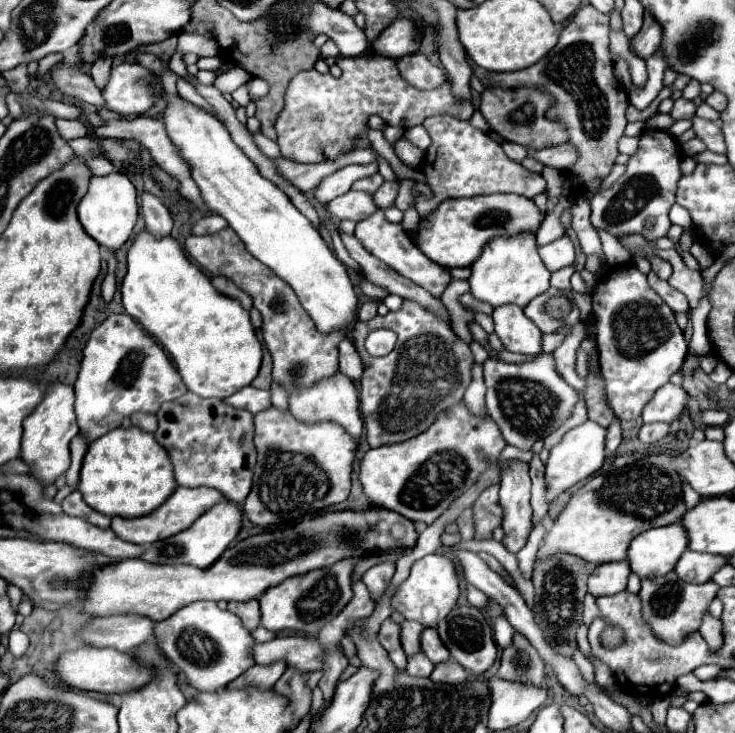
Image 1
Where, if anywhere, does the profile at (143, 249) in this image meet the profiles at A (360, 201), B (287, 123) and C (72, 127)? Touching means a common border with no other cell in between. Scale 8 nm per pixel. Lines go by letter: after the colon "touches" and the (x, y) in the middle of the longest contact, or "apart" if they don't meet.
A: apart
B: apart
C: apart

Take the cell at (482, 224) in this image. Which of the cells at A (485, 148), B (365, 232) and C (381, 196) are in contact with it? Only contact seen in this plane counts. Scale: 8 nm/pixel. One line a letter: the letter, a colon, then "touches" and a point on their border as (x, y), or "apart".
A: touches (466, 197)
B: touches (428, 256)
C: apart

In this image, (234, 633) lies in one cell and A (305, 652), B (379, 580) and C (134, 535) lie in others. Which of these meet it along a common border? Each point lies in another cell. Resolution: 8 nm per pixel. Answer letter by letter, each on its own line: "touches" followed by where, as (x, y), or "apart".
A: touches (249, 653)
B: apart
C: apart

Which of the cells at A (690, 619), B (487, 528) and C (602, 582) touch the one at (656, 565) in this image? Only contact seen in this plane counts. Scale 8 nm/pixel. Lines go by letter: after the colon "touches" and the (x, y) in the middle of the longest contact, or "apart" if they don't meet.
A: touches (658, 576)
B: apart
C: touches (629, 565)

